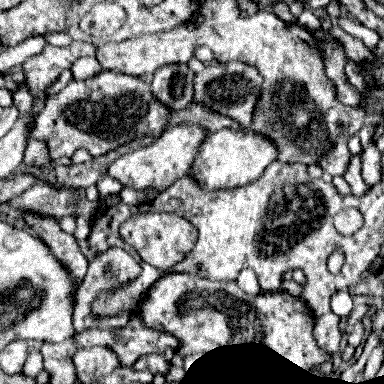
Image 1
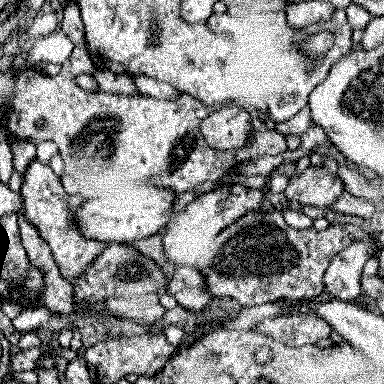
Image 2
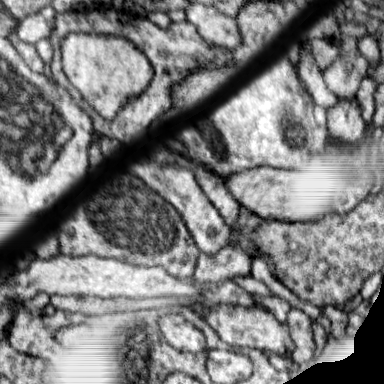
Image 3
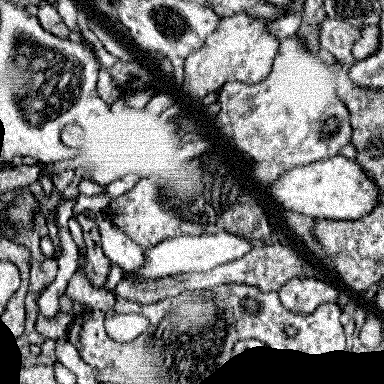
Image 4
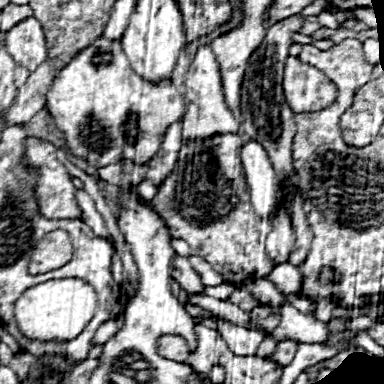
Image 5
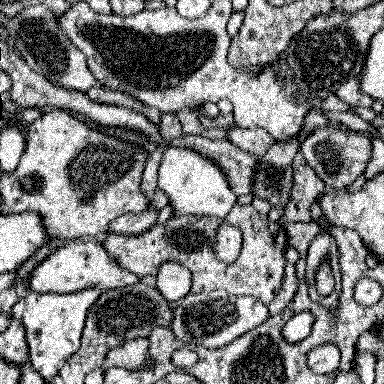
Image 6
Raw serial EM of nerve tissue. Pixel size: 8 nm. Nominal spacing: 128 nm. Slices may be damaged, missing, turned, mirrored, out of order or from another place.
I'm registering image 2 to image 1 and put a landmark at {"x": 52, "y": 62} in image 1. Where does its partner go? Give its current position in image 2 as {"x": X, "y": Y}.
{"x": 320, "y": 318}

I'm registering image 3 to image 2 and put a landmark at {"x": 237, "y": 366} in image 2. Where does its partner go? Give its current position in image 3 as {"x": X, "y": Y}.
{"x": 146, "y": 335}

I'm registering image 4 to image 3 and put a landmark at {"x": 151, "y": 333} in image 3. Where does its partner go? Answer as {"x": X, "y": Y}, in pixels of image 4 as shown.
{"x": 218, "y": 312}

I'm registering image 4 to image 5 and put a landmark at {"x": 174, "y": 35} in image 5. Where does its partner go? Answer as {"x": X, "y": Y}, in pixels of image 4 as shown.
{"x": 352, "y": 213}

